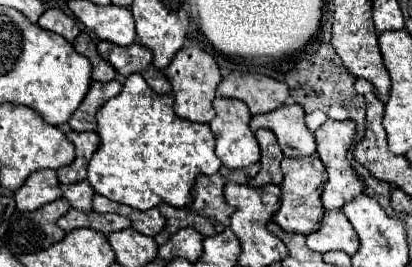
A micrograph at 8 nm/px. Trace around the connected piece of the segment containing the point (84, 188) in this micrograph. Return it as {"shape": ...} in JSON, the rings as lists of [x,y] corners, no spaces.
{"shape":[[[87,180],[77,182],[77,184],[61,184],[61,190],[63,190],[63,198],[67,198],[73,208],[91,212],[91,200],[95,192]]]}

